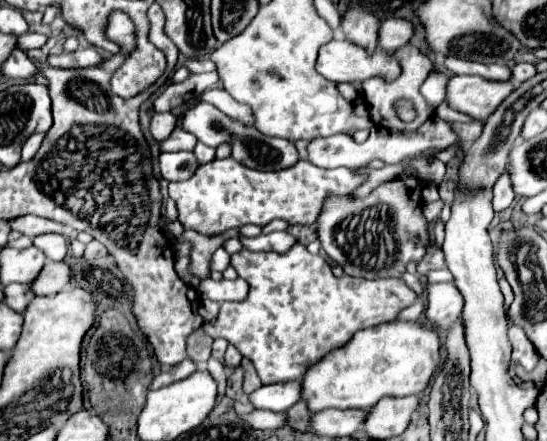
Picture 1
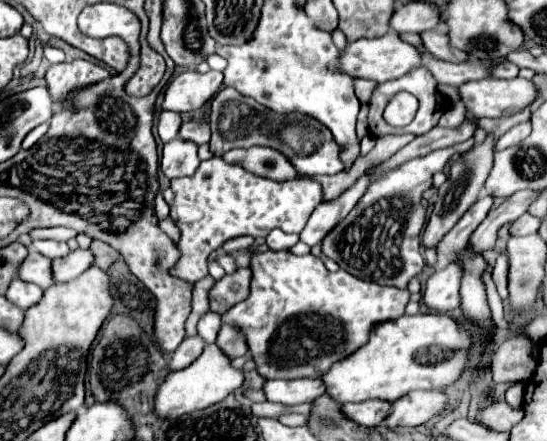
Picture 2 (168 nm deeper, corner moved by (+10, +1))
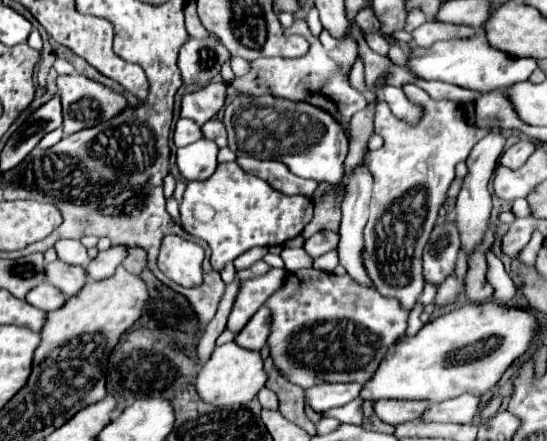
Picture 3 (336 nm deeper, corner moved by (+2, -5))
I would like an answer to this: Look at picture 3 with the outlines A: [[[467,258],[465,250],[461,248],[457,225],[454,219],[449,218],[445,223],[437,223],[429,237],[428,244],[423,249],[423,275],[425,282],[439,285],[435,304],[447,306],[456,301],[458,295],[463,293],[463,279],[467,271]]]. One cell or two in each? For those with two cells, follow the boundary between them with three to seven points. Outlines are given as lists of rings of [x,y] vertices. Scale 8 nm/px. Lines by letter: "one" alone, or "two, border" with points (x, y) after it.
A: two, border (460, 247), (456, 253), (453, 271), (439, 285)

